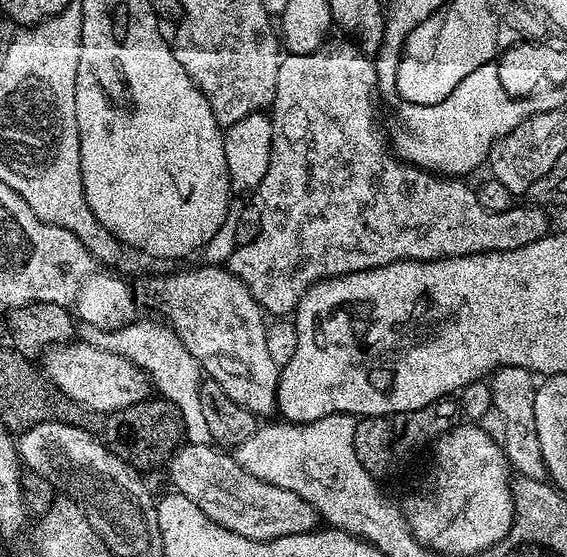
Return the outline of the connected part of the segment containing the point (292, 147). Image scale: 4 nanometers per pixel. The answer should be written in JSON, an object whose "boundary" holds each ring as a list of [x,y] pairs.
{"boundary":[[[348,43],[349,45],[332,45],[315,49],[313,53],[288,53],[281,56],[280,66],[278,67],[278,79],[274,87],[274,99],[270,106],[270,116],[272,119],[272,150],[270,151],[270,167],[266,167],[266,179],[262,179],[258,190],[258,204],[260,206],[260,214],[262,215],[262,231],[258,231],[258,239],[254,239],[254,243],[246,243],[245,245],[237,245],[233,254],[230,255],[226,262],[226,268],[229,269],[233,275],[238,279],[242,279],[242,283],[246,283],[246,287],[250,291],[250,295],[254,295],[254,299],[259,303],[260,308],[268,315],[288,315],[295,310],[297,303],[302,299],[302,295],[312,285],[317,285],[319,281],[327,281],[329,277],[341,277],[347,273],[357,273],[358,271],[366,271],[374,267],[386,267],[395,261],[441,261],[447,257],[465,257],[466,255],[474,255],[475,253],[493,253],[494,251],[514,251],[518,247],[526,247],[526,243],[534,243],[538,239],[547,237],[550,232],[548,226],[548,217],[543,208],[540,207],[513,207],[506,211],[486,211],[486,207],[482,207],[482,203],[478,203],[476,198],[476,190],[470,184],[467,185],[467,180],[457,179],[452,175],[437,175],[429,170],[421,169],[411,163],[402,163],[401,158],[395,152],[388,153],[388,145],[384,142],[384,129],[380,126],[380,121],[376,118],[376,105],[378,106],[378,90],[376,87],[376,63],[371,56],[361,53],[355,44]]]}

